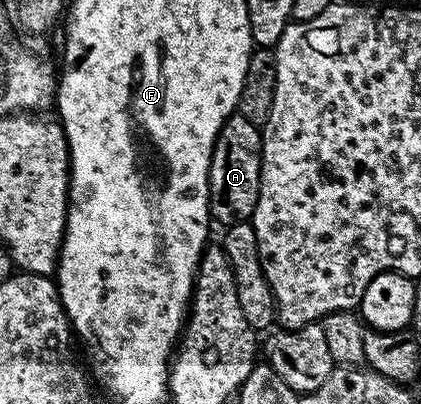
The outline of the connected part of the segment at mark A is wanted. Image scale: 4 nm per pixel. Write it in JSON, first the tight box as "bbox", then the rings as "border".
{"bbox":[209,113,262,228],"border":[[[234,113],[217,134],[209,166],[209,214],[216,222],[217,219],[221,222],[222,228],[248,223],[253,218],[261,188],[261,133],[262,128]]]}

